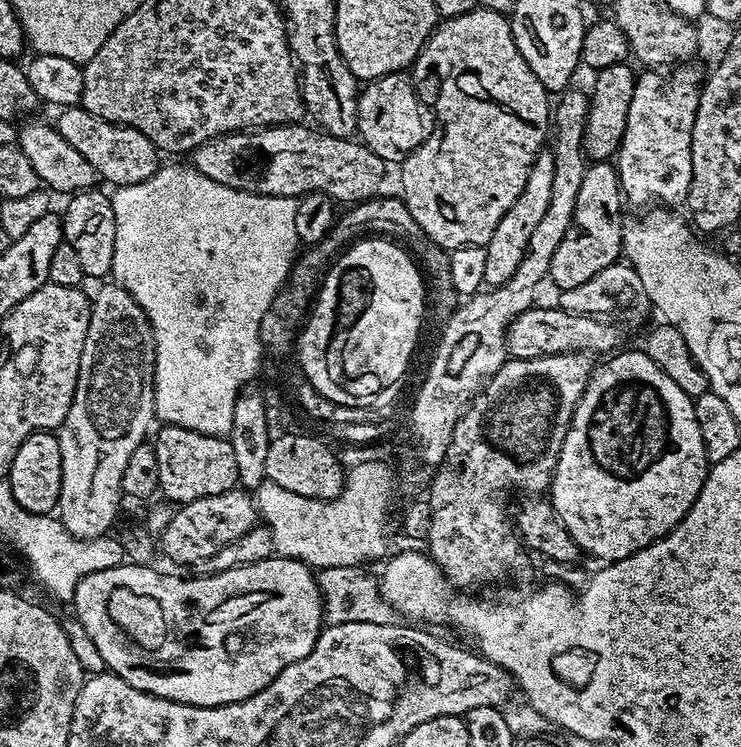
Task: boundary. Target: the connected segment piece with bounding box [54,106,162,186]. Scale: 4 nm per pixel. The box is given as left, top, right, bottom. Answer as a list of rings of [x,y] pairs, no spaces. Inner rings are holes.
[[[79,106],[63,109],[57,116],[60,117],[54,120],[56,131],[66,138],[66,142],[70,142],[70,146],[74,146],[74,150],[78,150],[78,154],[82,154],[82,158],[86,158],[86,162],[90,162],[90,166],[94,166],[101,181],[109,180],[112,186],[146,182],[146,178],[161,167],[161,153],[154,142],[150,142],[146,134],[138,134],[138,130],[106,122]]]

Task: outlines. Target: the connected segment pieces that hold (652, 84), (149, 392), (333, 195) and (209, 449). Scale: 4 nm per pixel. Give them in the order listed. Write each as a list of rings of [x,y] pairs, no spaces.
[[[684,62],[679,66],[673,67],[669,76],[663,76],[665,73],[660,70],[644,70],[641,71],[636,78],[634,86],[634,98],[630,98],[630,114],[626,118],[626,130],[622,134],[622,142],[620,143],[620,151],[614,157],[616,172],[620,176],[620,191],[623,199],[628,200],[636,208],[644,208],[647,204],[664,204],[660,206],[676,206],[672,204],[683,205],[687,198],[687,191],[690,190],[691,180],[691,131],[694,128],[695,112],[698,110],[699,98],[702,85],[702,73],[695,68],[695,63]]]
[[[109,282],[92,300],[90,326],[86,330],[86,342],[82,346],[82,358],[78,370],[78,386],[70,402],[70,410],[60,424],[58,435],[62,450],[62,490],[58,505],[58,519],[65,529],[80,540],[97,539],[109,531],[116,520],[122,493],[122,470],[130,454],[145,443],[148,427],[156,420],[154,406],[154,362],[156,343],[150,322],[125,288]]]
[[[307,123],[278,124],[270,128],[257,128],[243,132],[229,132],[206,141],[190,154],[191,167],[197,168],[206,178],[222,182],[222,186],[240,188],[243,192],[257,192],[259,196],[307,197],[310,192],[326,194],[329,201],[341,200],[344,206],[353,206],[369,200],[378,193],[378,182],[386,171],[386,162],[374,154],[359,139],[332,136]]]
[[[164,424],[161,429],[161,432],[156,436],[156,440],[154,439],[154,447],[158,454],[159,491],[162,496],[164,492],[166,499],[173,500],[173,505],[183,506],[194,502],[198,498],[210,498],[214,494],[226,494],[239,485],[237,461],[234,459],[233,447],[228,438],[198,434],[173,424]]]

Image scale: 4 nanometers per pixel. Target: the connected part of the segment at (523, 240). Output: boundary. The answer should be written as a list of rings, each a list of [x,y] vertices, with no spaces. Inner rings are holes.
[[[542,150],[532,160],[530,170],[526,174],[526,182],[519,185],[512,205],[505,212],[499,213],[498,226],[488,235],[488,243],[483,245],[486,250],[486,278],[488,288],[497,288],[504,284],[518,270],[518,262],[528,253],[530,237],[538,227],[538,221],[546,214],[546,206],[550,206],[550,193],[554,183],[554,154],[551,150]]]

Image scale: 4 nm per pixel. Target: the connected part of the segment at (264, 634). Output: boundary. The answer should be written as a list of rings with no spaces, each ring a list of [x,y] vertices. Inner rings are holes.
[[[273,554],[269,560],[242,564],[234,570],[226,570],[225,572],[199,574],[200,576],[192,576],[189,580],[184,576],[167,576],[166,573],[155,572],[154,569],[155,567],[152,566],[125,562],[114,566],[113,569],[98,570],[97,573],[91,573],[76,582],[76,588],[70,601],[71,607],[76,607],[74,619],[84,627],[86,634],[90,634],[98,654],[102,654],[105,669],[113,672],[115,676],[121,676],[130,686],[148,692],[152,696],[161,696],[167,700],[193,704],[203,708],[237,704],[258,694],[266,686],[270,686],[270,682],[274,682],[274,678],[278,678],[278,674],[282,674],[282,670],[286,670],[286,666],[306,658],[306,654],[310,654],[310,650],[314,650],[316,639],[320,637],[322,625],[325,623],[320,588],[313,569],[300,560],[291,560],[285,556]]]

